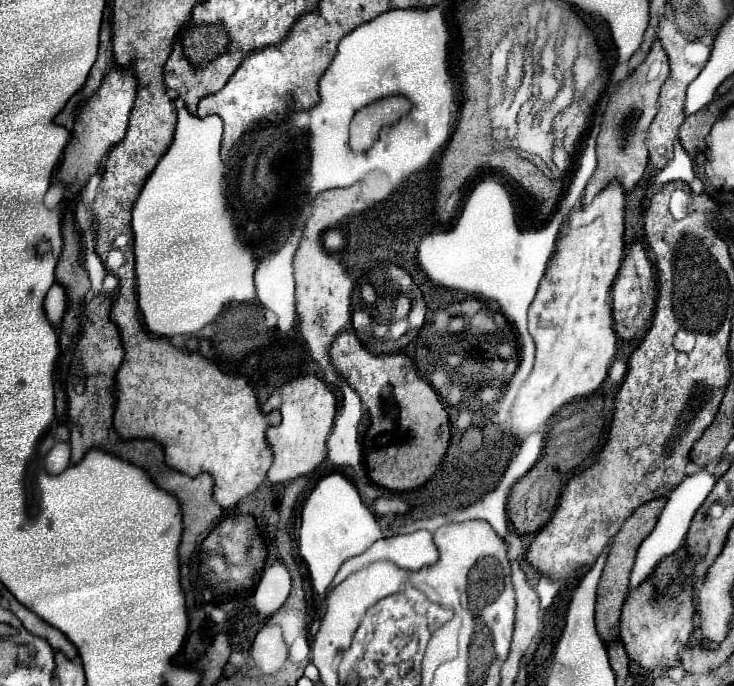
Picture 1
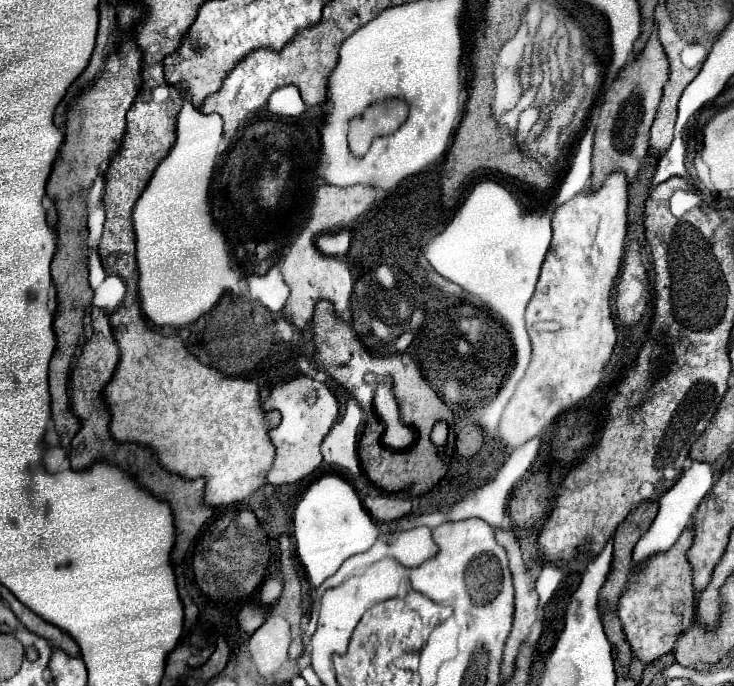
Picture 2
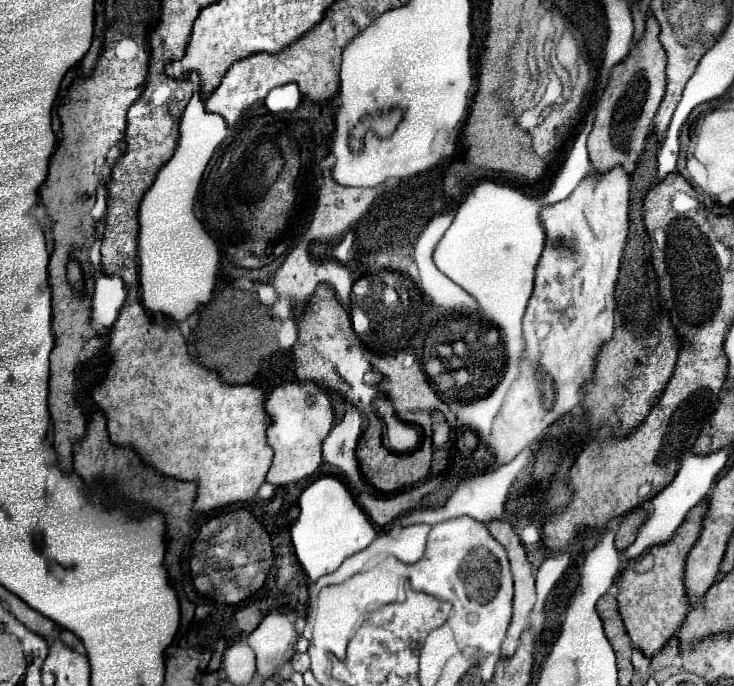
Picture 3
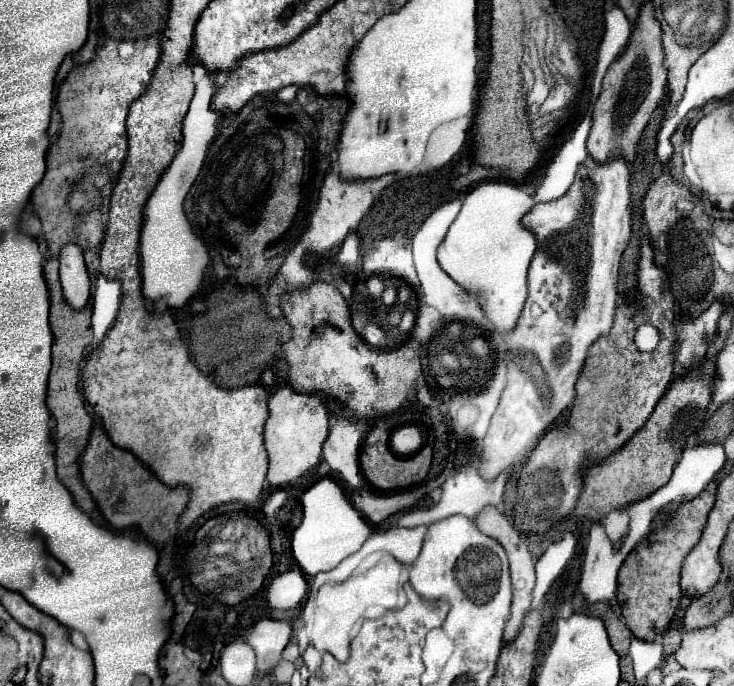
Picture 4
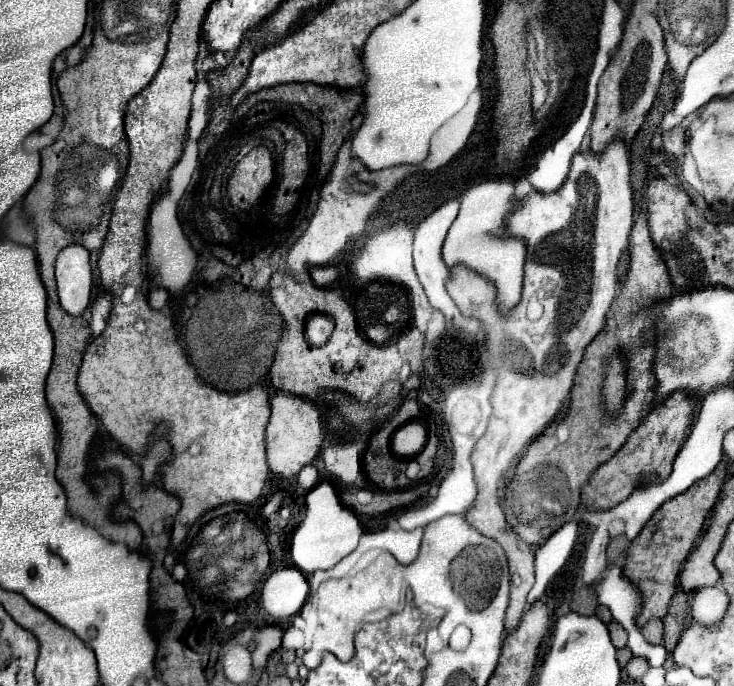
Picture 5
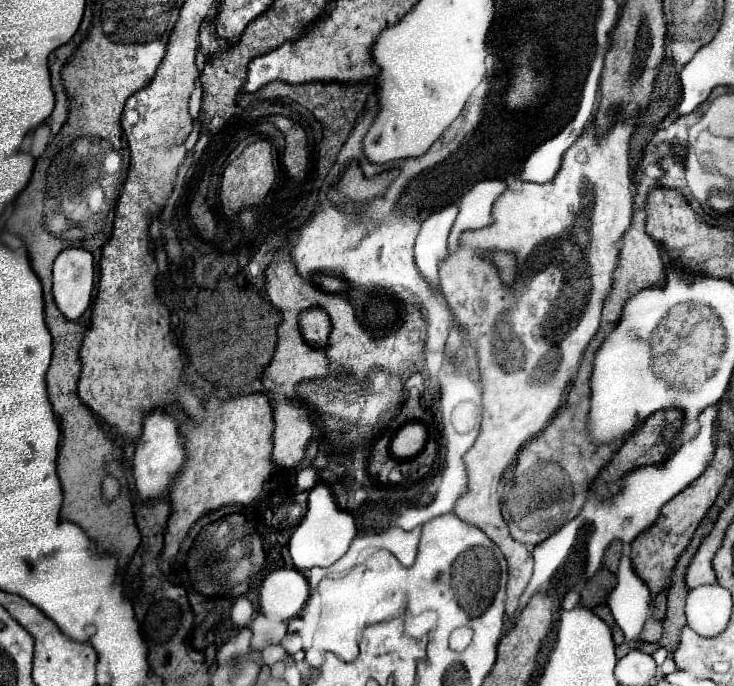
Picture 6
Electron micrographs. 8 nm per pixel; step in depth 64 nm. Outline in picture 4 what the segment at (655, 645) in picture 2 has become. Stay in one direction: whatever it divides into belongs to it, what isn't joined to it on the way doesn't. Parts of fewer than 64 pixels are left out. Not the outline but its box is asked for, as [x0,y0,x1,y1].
[618,484,716,642]

